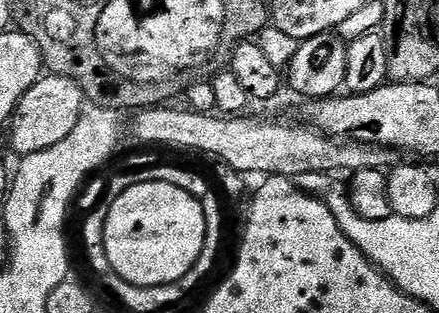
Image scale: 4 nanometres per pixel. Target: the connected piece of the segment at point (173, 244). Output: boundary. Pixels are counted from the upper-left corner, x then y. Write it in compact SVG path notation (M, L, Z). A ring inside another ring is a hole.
M180 183L134 184L121 192L105 220L104 246L109 264L134 286L164 286L192 273L205 244L203 203Z

